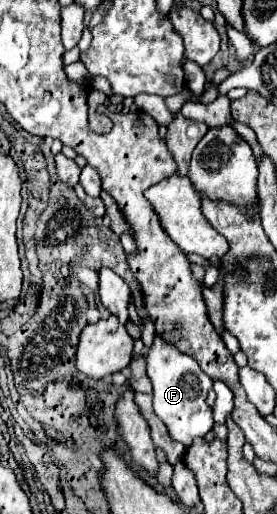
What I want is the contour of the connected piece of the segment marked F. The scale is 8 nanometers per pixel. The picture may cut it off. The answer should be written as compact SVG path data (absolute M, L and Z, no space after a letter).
M155 335L153 345L147 351L147 373L153 383L153 409L157 417L167 425L175 441L181 441L185 447L189 447L193 439L205 437L213 429L213 411L205 401L213 381L207 373L201 371L199 363L191 355L181 353L161 335Z

